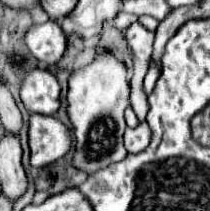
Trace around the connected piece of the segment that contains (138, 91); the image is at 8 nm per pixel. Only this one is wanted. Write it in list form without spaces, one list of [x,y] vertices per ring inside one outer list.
[[[132,23],[126,29],[126,41],[132,47],[133,75],[130,81],[130,102],[140,122],[146,120],[149,111],[147,95],[143,90],[143,80],[148,71],[148,61],[152,57],[152,45],[154,45],[154,33],[142,27],[140,23]]]

